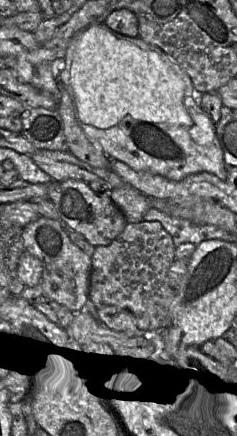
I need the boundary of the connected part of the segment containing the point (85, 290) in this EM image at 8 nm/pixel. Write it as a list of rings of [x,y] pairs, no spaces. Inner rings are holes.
[[[40,216],[24,226],[22,236],[25,250],[42,263],[43,276],[40,286],[45,295],[74,313],[86,309],[89,301],[91,256],[69,239],[67,231],[59,221],[47,217]]]

